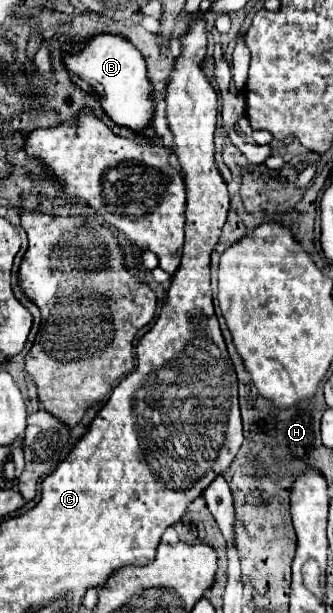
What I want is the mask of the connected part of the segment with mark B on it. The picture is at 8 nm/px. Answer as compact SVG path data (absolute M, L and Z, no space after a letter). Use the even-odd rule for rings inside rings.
M95 35L87 45L65 45L65 65L73 75L73 83L83 91L91 91L99 97L105 113L119 125L127 125L133 131L143 131L153 121L151 91L153 85L147 79L143 55L123 37Z

